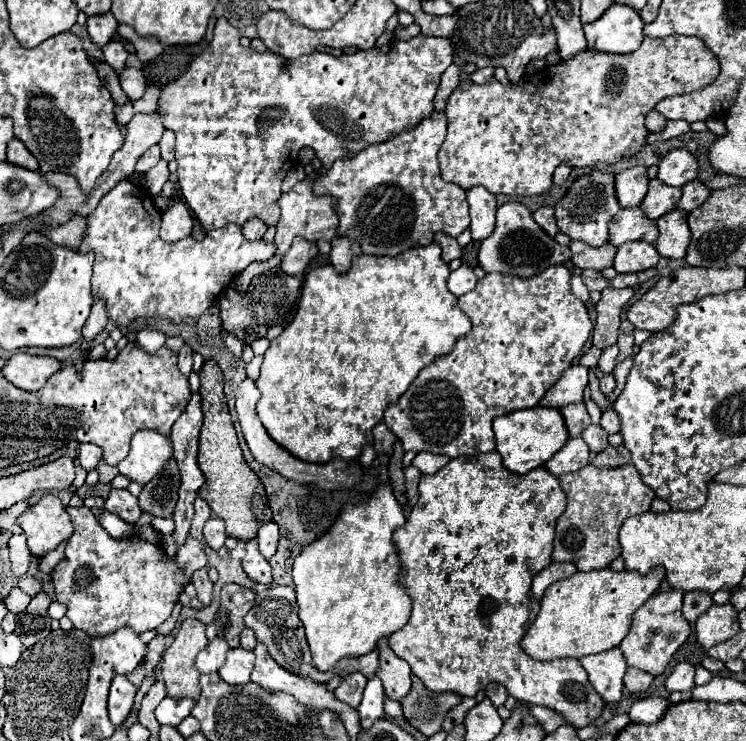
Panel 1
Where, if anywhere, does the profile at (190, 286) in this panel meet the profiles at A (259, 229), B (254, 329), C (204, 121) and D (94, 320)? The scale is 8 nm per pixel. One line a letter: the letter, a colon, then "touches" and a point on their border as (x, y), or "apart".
A: touches (245, 237)
B: touches (220, 294)
C: touches (224, 226)
D: touches (104, 306)

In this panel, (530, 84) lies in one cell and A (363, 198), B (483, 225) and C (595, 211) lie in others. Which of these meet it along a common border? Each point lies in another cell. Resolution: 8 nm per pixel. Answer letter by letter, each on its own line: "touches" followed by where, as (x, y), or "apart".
A: touches (438, 160)
B: touches (484, 187)
C: touches (596, 166)

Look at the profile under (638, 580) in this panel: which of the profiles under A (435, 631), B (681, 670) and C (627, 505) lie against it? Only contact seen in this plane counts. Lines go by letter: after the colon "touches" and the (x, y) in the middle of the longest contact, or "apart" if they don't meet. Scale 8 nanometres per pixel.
A: touches (537, 659)
B: apart
C: touches (592, 570)

